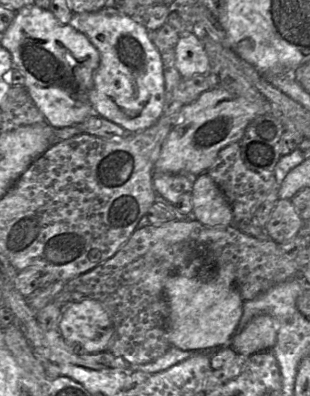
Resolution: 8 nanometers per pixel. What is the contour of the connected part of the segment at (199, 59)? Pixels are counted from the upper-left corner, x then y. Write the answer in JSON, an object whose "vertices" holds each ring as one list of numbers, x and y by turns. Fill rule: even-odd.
{"vertices":[[192,32,182,33,175,46,175,63,181,78,206,75,210,59,202,40]]}

